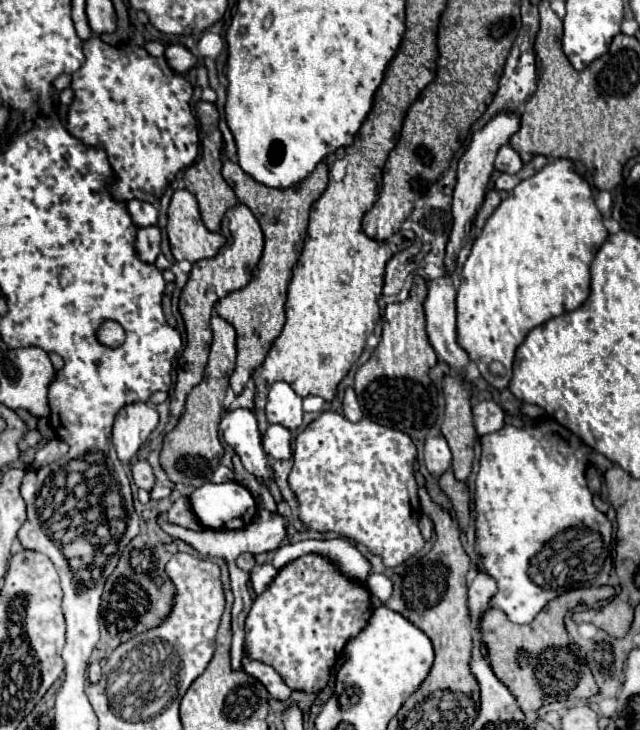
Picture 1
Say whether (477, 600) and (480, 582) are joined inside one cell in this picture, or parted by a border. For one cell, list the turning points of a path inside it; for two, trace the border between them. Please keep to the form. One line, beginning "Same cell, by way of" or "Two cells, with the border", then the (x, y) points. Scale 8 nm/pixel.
Same cell, by way of (472, 592)

